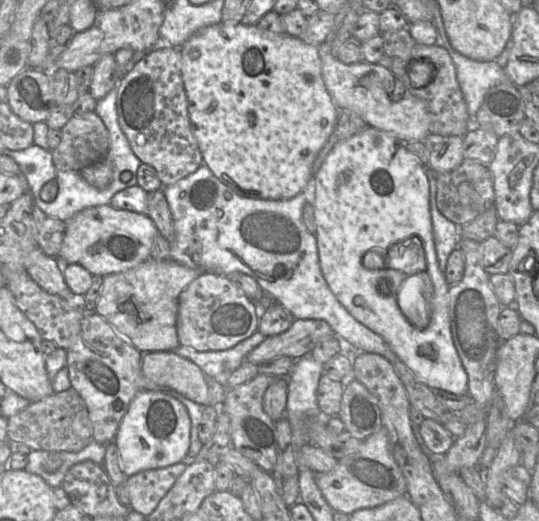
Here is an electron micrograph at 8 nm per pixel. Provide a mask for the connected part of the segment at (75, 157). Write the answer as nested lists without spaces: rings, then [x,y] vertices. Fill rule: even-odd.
[[[95,111],[73,114],[60,131],[61,142],[51,151],[57,170],[80,172],[105,158],[109,149],[109,133]]]

